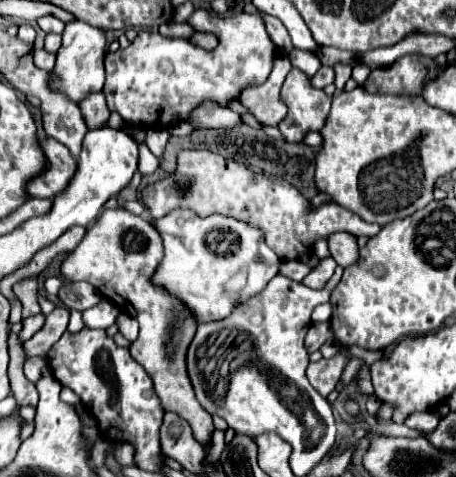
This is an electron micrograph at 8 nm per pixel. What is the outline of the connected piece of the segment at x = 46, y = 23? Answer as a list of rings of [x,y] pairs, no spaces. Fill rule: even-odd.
[[[40,17],[38,25],[44,33],[62,33],[64,31],[64,23],[56,17]]]

